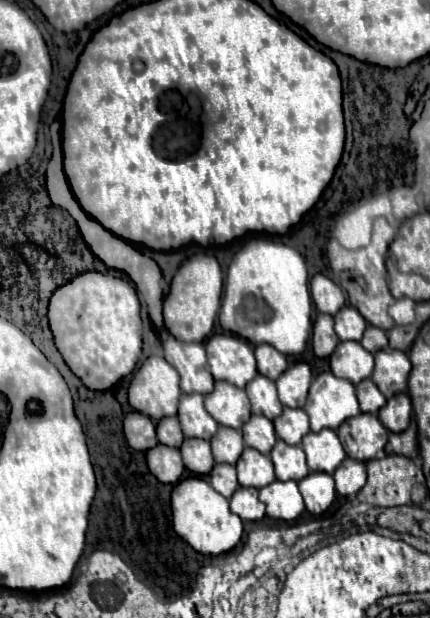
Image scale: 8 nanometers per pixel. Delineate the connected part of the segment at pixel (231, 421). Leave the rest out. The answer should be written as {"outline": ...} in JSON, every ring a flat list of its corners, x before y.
{"outline":[[214,382,214,390,204,396,204,408,222,426,240,428,250,418,250,402,244,388,232,386,230,382]]}

